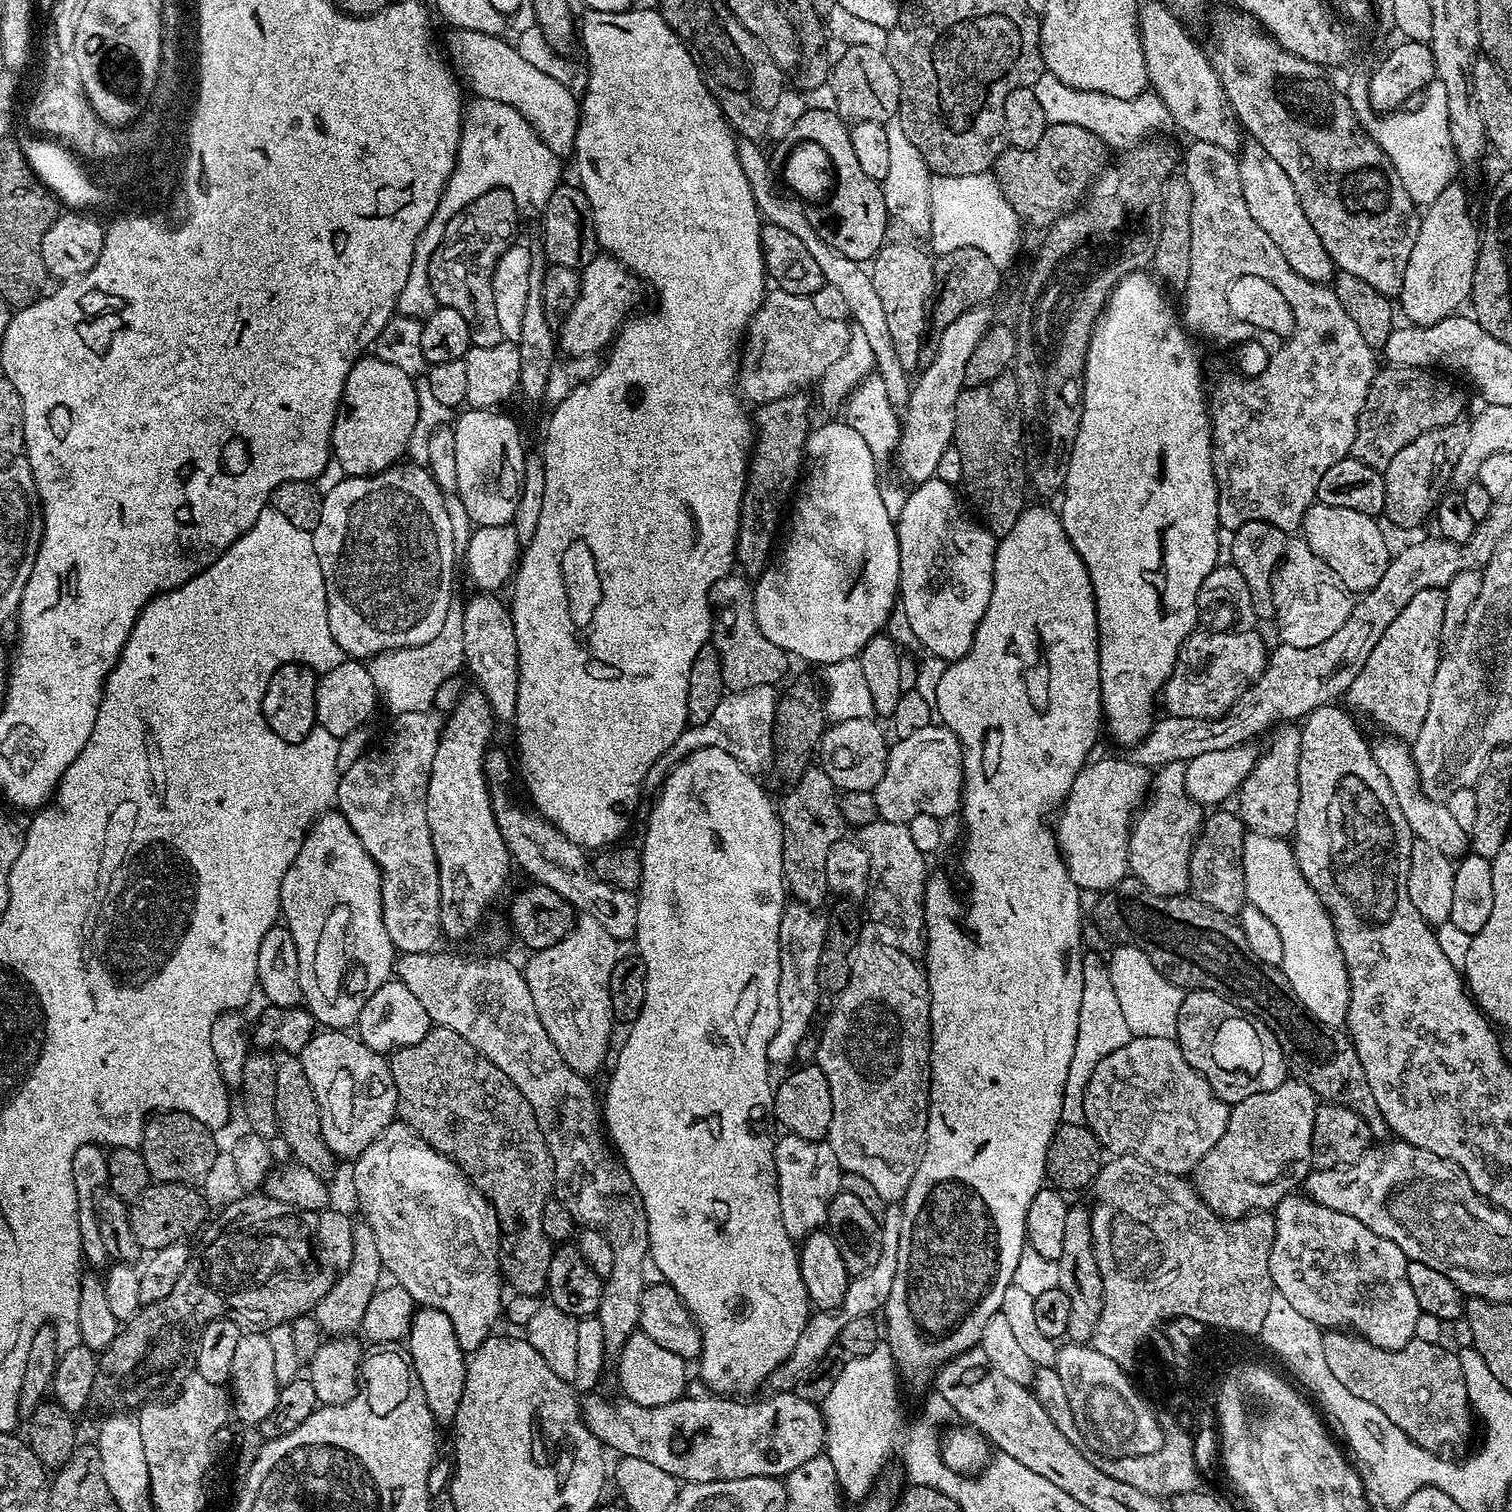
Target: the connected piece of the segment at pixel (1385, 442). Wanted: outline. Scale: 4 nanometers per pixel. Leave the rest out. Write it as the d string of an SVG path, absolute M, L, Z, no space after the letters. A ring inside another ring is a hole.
M1384 366L1373 375L1362 410L1356 416L1356 433L1351 459L1366 462L1366 466L1383 470L1418 434L1435 428L1455 425L1464 412L1464 396L1455 392L1444 380L1424 368ZM1384 368L1384 369L1383 369Z

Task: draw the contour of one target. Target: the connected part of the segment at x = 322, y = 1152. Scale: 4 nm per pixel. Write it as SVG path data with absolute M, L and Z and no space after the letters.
M277 1051L274 1056L276 1066L276 1085L274 1086L274 1114L279 1135L284 1135L284 1144L292 1151L294 1159L301 1169L315 1174L325 1174L330 1166L330 1153L320 1137L320 1115L316 1099L306 1078L299 1055Z

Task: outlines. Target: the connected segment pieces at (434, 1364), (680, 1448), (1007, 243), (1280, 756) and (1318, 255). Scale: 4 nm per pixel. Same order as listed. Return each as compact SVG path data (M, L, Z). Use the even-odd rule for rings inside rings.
M421 1307L413 1311L406 1336L407 1342L410 1367L416 1383L420 1385L426 1398L426 1406L431 1412L433 1421L437 1425L451 1425L456 1419L458 1402L462 1398L466 1371L466 1356L456 1344L452 1320L446 1318L446 1314L442 1314L440 1310Z
M787 1390L781 1396L774 1397L773 1400L756 1400L753 1404L736 1404L740 1402L732 1398L708 1398L712 1400L688 1399L672 1400L669 1404L654 1406L653 1408L638 1406L633 1400L626 1399L621 1399L619 1401L620 1404L607 1404L604 1400L588 1400L585 1404L582 1404L583 1426L605 1449L613 1448L616 1454L620 1456L640 1458L642 1462L650 1462L650 1466L658 1466L658 1470L666 1470L666 1474L675 1476L677 1481L690 1484L705 1484L715 1480L745 1480L755 1476L784 1478L788 1473L795 1470L796 1467L802 1466L808 1460L821 1455L822 1449L825 1447L825 1423L821 1415L821 1409L813 1401L803 1400L796 1396L796 1393L792 1390Z
M991 173L936 176L929 183L929 211L928 234L937 255L972 248L981 250L999 268L1006 268L1009 264L1018 236L1016 215Z
M1272 748L1267 755L1261 755L1243 783L1239 796L1241 808L1248 810L1244 814L1244 820L1254 831L1266 832L1270 836L1295 833L1301 798L1299 755L1288 748Z
M1250 138L1246 142L1244 146L1241 145L1242 154L1237 157L1236 161L1240 169L1241 194L1246 202L1246 210L1250 210L1250 218L1254 218L1254 222L1258 222L1258 226L1262 230L1266 230L1270 242L1274 242L1274 246L1278 246L1282 258L1299 276L1313 280L1315 284L1327 285L1334 276L1332 259L1330 254L1326 254L1326 246L1322 246L1322 238L1318 238L1314 226L1310 226L1310 218L1306 218L1306 214L1298 202L1298 194L1294 194L1294 186L1290 182L1290 178L1286 178L1286 170L1282 170L1282 166L1278 166L1278 162L1270 159L1266 150L1256 140Z

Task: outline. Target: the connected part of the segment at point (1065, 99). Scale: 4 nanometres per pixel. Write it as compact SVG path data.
M1048 78L1037 91L1037 96L1048 124L1077 125L1088 129L1103 140L1105 145L1120 148L1119 150L1128 150L1139 145L1152 128L1164 120L1171 121L1172 118L1169 108L1162 102L1160 96L1151 90L1131 101L1114 98L1104 92L1068 88L1059 80Z

